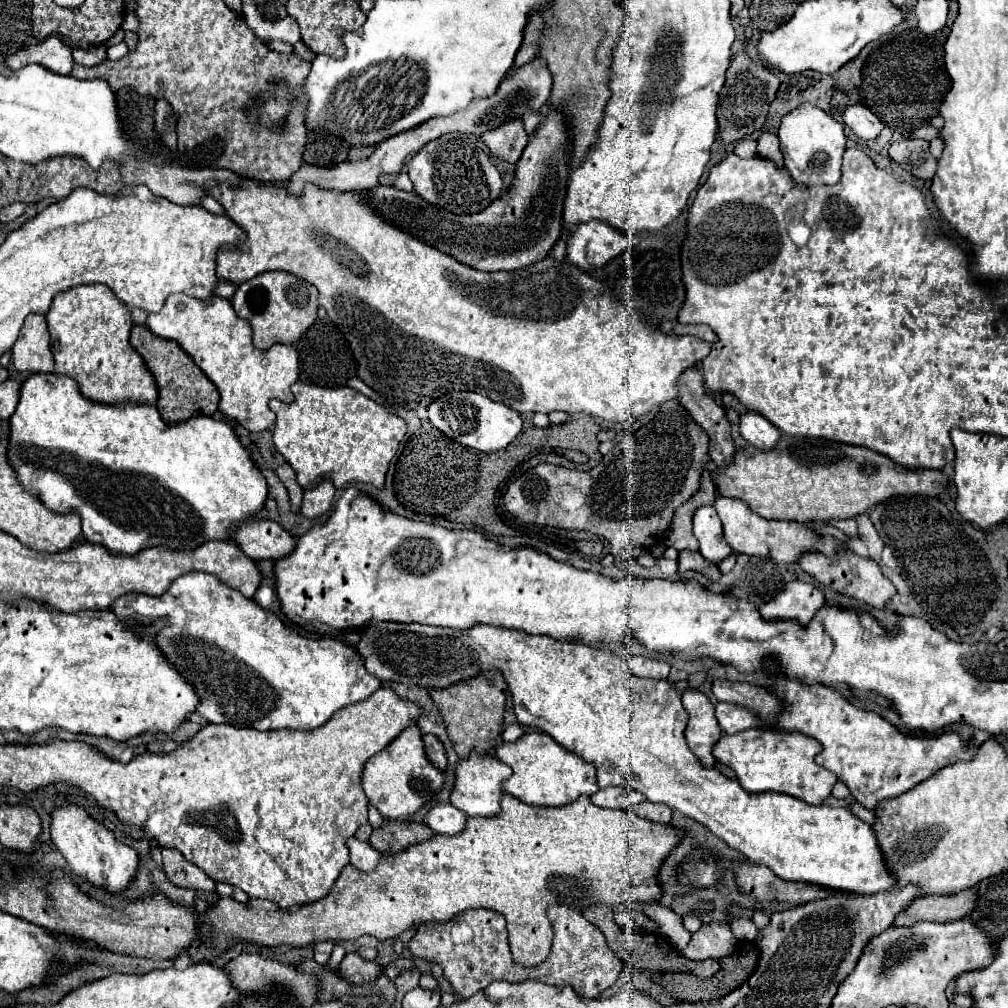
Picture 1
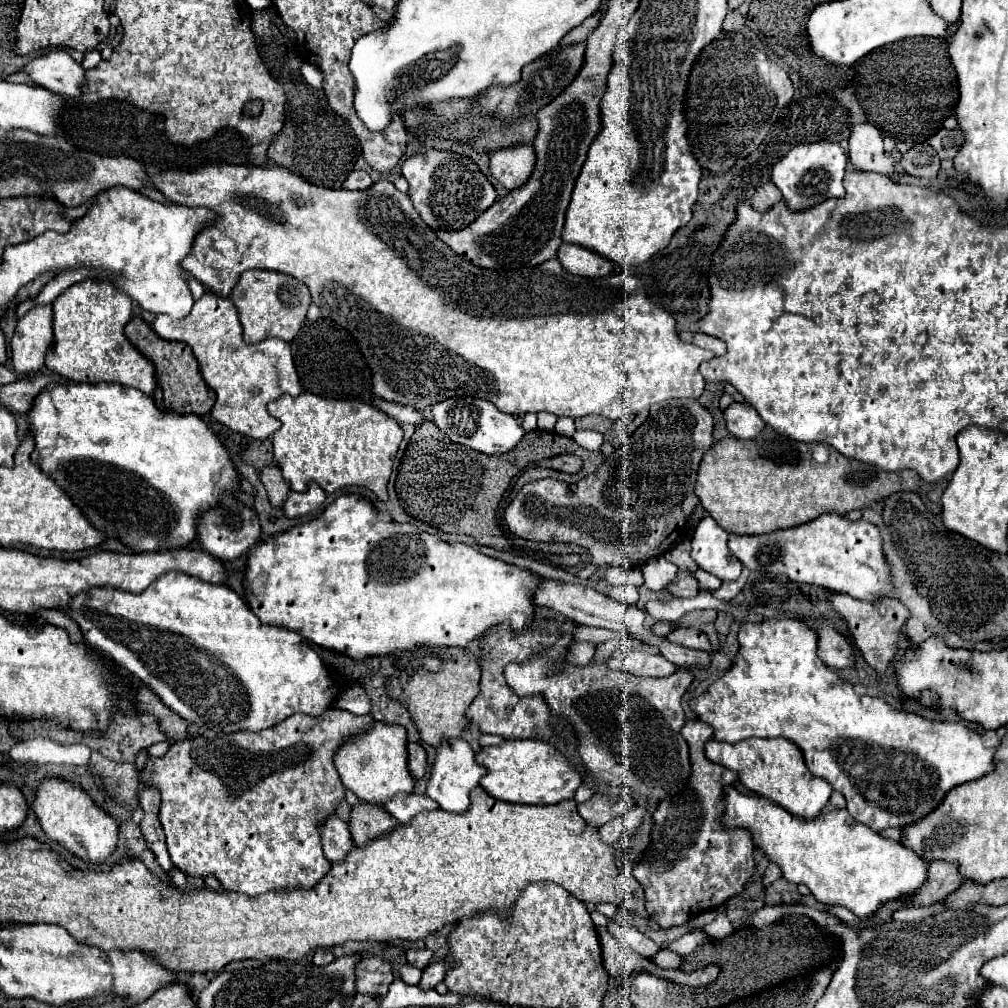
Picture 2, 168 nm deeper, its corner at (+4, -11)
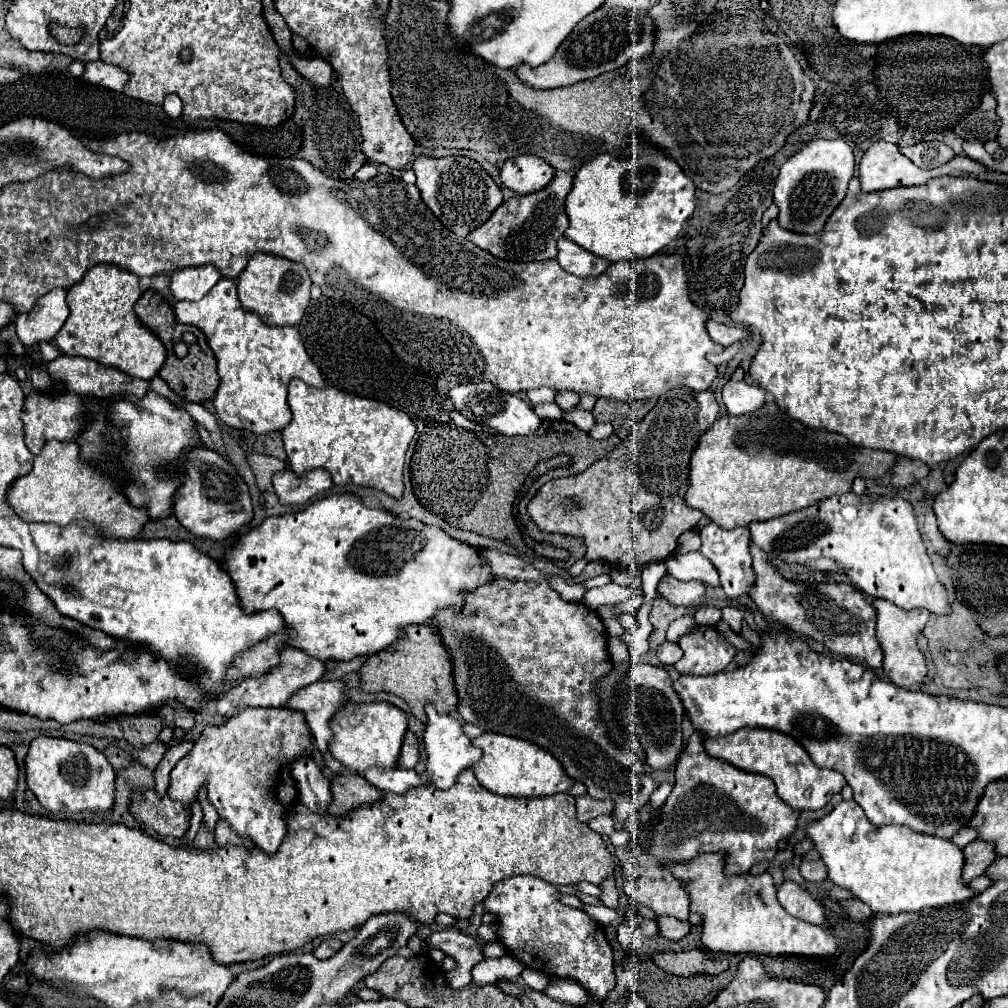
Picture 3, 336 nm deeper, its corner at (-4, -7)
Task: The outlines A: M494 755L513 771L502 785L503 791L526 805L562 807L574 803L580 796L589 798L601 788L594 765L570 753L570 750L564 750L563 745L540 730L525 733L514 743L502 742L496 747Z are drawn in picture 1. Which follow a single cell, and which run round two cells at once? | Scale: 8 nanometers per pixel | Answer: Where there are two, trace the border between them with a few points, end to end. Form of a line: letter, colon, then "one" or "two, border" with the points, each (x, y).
A: one

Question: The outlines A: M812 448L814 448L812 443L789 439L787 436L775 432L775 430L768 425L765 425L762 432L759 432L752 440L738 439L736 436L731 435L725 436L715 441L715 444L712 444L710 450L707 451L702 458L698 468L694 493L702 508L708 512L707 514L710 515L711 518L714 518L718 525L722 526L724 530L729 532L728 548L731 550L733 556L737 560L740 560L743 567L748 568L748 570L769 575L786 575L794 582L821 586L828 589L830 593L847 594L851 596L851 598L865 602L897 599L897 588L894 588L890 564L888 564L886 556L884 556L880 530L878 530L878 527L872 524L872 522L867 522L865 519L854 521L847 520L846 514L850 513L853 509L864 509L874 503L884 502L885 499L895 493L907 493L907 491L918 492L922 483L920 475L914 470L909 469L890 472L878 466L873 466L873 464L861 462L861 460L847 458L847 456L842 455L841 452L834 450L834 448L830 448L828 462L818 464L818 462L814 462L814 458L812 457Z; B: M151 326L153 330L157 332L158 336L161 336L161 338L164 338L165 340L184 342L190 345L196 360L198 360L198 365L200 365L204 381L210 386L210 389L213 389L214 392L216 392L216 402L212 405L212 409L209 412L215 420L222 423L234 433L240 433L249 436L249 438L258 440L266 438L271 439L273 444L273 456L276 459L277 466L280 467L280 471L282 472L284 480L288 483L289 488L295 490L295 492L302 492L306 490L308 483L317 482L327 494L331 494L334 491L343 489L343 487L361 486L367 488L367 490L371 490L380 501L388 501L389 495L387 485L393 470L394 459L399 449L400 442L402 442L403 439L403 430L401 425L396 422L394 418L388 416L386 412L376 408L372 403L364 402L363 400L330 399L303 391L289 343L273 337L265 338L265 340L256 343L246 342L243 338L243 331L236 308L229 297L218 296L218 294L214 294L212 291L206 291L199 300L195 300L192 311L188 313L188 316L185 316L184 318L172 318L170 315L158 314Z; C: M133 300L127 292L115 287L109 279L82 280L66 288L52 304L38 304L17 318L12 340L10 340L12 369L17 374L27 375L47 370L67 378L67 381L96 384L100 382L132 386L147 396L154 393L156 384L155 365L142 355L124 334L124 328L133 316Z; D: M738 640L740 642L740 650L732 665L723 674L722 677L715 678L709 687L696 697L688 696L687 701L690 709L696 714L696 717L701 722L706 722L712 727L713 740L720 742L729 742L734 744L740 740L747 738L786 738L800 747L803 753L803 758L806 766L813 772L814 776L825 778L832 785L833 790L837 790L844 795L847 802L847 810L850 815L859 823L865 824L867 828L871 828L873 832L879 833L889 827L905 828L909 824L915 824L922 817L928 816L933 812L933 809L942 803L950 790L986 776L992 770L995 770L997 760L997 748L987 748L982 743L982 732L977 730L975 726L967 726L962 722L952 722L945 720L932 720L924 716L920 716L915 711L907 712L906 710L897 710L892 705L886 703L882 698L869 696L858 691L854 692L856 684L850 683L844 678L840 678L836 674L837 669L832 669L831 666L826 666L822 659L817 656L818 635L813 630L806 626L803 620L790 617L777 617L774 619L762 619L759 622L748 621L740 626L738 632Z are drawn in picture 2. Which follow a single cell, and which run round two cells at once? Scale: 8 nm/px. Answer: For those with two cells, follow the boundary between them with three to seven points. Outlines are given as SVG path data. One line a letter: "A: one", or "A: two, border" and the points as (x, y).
A: two, border (845, 515), (835, 511), (824, 511), (810, 521), (792, 527), (750, 535), (729, 533)
B: two, border (303, 392), (297, 395), (282, 393), (266, 406), (267, 411), (280, 422), (271, 437)
C: two, border (52, 304), (52, 340), (44, 356), (45, 367)
D: one

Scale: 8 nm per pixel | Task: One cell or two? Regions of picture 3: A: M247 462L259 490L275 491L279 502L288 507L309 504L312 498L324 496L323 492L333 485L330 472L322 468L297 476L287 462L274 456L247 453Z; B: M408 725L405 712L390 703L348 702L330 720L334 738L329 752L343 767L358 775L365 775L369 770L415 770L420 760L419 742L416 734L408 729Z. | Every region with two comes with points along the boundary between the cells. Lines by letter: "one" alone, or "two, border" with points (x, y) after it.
A: two, border (288, 469), (279, 471), (272, 478), (272, 489)
B: two, border (408, 729), (403, 736), (398, 760), (399, 768)

